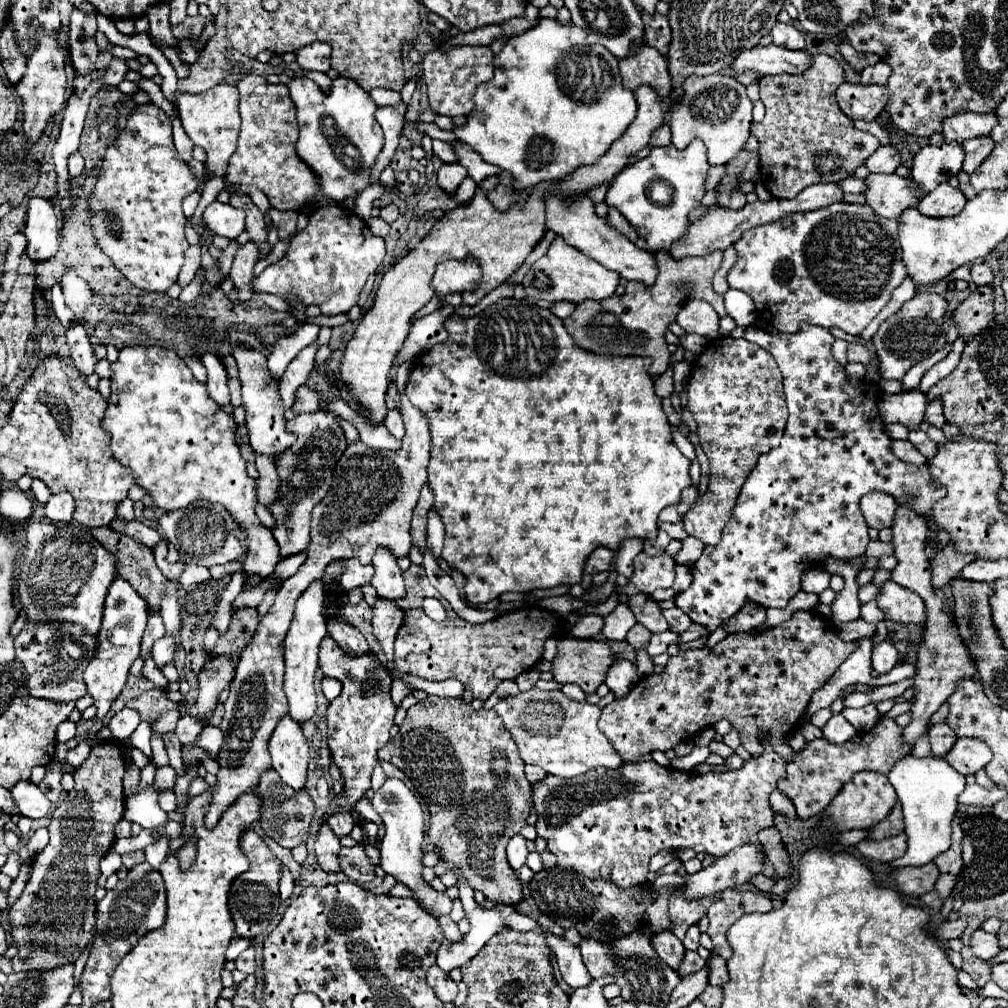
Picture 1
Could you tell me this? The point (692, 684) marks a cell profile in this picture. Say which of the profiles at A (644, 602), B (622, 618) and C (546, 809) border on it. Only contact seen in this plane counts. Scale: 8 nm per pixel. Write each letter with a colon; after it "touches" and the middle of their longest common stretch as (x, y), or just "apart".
A: apart
B: apart
C: touches (777, 753)

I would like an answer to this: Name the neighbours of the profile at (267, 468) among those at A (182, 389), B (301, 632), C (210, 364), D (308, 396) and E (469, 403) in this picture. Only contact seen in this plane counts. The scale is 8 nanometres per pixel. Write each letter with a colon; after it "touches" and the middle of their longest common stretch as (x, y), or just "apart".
A: touches (255, 490)
B: apart
C: apart
D: apart
E: apart

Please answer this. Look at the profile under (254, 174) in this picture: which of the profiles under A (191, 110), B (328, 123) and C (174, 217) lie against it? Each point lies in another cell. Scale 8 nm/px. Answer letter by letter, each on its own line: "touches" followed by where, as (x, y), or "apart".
A: touches (239, 128)
B: touches (296, 141)
C: apart

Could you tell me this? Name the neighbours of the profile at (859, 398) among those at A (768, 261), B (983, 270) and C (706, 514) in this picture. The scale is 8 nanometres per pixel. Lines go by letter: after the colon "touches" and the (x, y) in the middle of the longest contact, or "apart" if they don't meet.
A: touches (801, 326)
B: apart
C: touches (770, 449)

